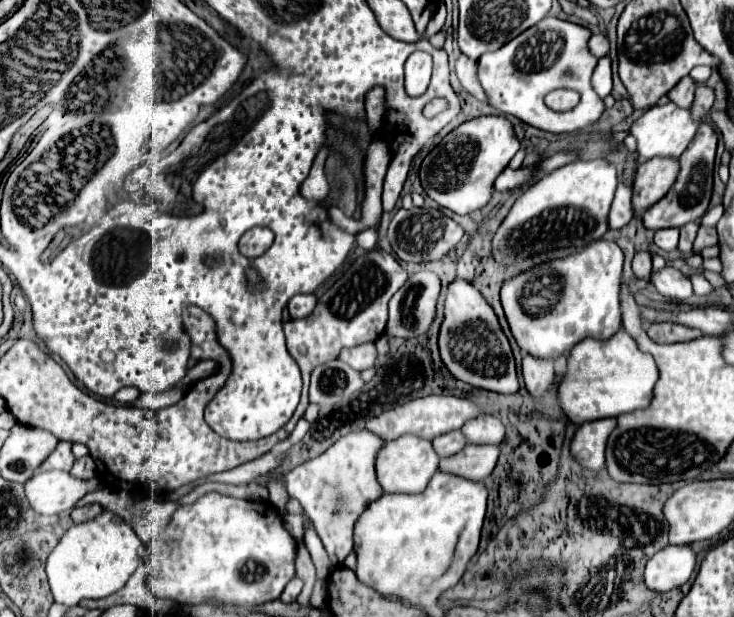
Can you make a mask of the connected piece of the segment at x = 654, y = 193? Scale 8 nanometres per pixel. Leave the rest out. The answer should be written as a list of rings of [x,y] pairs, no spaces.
[[[649,159],[637,165],[633,177],[633,213],[643,213],[671,189],[677,177],[677,159]]]

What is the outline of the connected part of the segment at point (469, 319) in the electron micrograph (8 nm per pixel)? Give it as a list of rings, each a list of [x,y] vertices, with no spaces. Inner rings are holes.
[[[463,279],[449,285],[445,299],[445,321],[439,333],[441,359],[447,369],[463,383],[495,393],[515,393],[519,389],[513,353],[505,333],[499,327],[497,315],[485,299]]]

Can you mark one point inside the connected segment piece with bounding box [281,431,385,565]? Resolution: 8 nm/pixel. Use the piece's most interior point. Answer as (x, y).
(335, 488)

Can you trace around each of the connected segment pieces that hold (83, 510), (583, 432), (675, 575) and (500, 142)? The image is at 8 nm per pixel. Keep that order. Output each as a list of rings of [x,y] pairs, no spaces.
[[[87,505],[87,507],[75,507],[71,517],[75,523],[85,523],[85,521],[91,521],[95,519],[97,515],[101,515],[101,507],[99,505]]]
[[[611,417],[579,425],[571,439],[571,455],[581,467],[597,471],[605,465],[605,441],[615,429],[615,423],[617,421]]]
[[[669,545],[655,553],[643,571],[647,589],[655,593],[667,593],[689,581],[695,569],[695,553],[687,545]]]
[[[503,115],[469,119],[447,133],[423,159],[419,169],[421,187],[441,207],[451,209],[457,215],[469,215],[489,203],[493,195],[493,181],[517,151],[519,139],[515,137],[513,125]]]

